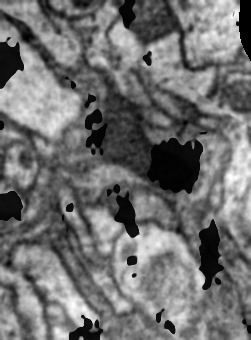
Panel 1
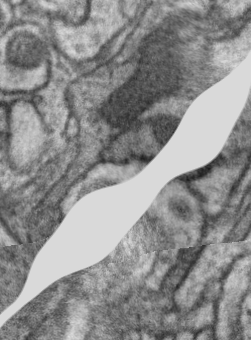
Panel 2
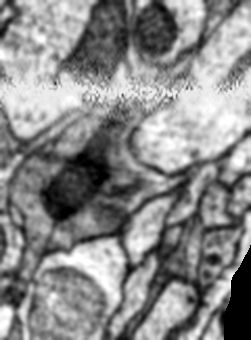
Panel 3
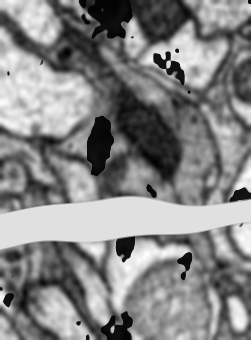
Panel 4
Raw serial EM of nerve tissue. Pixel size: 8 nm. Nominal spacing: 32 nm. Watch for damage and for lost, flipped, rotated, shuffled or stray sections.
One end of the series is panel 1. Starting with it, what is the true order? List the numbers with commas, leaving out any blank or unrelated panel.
1, 2, 3, 4

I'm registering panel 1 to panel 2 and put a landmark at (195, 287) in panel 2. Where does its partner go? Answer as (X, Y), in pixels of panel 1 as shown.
(75, 312)

